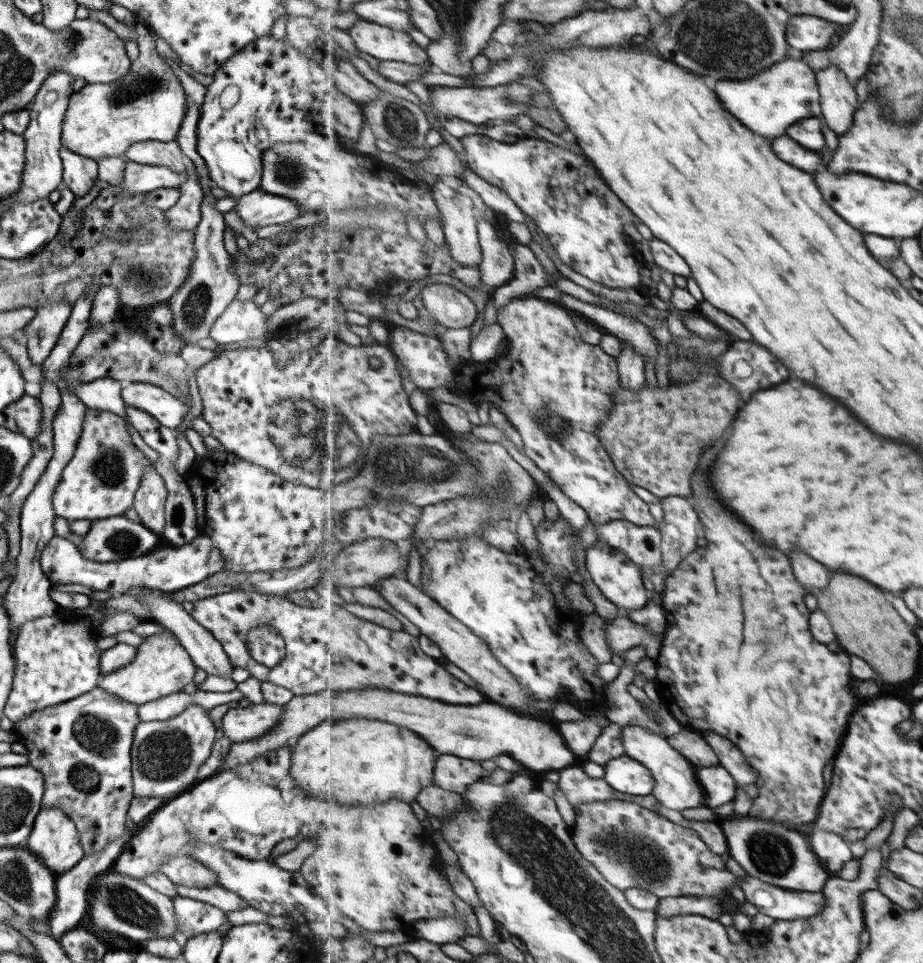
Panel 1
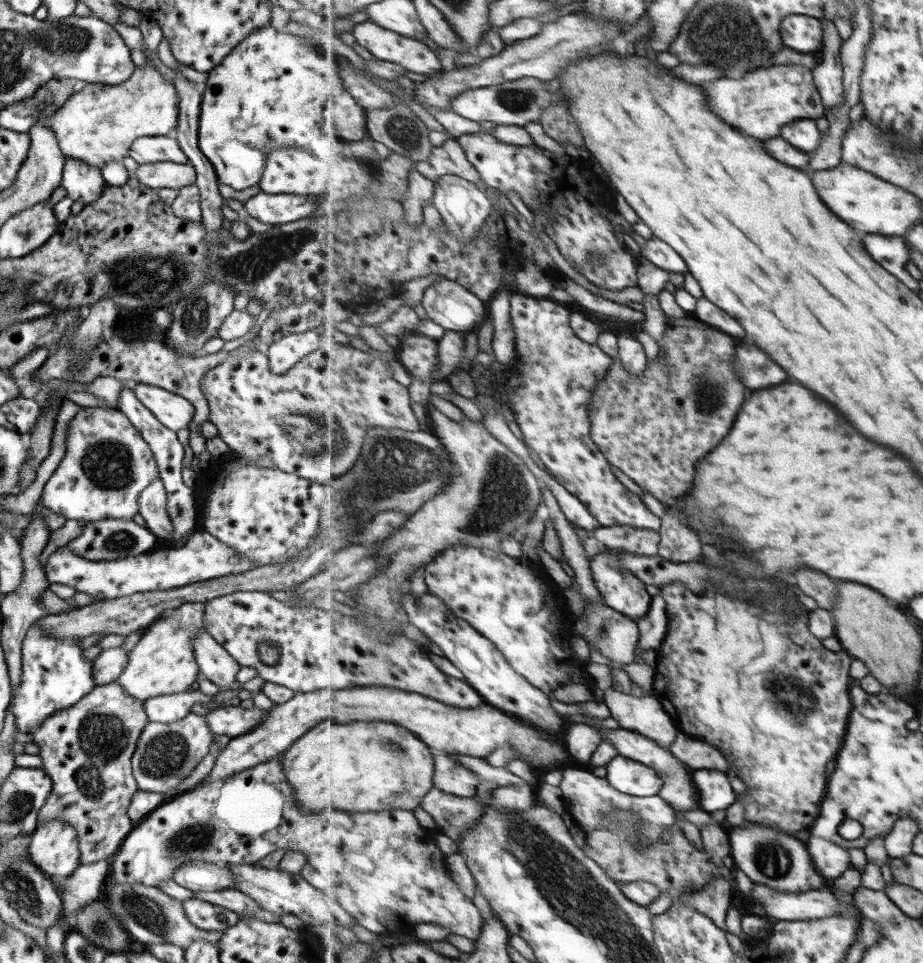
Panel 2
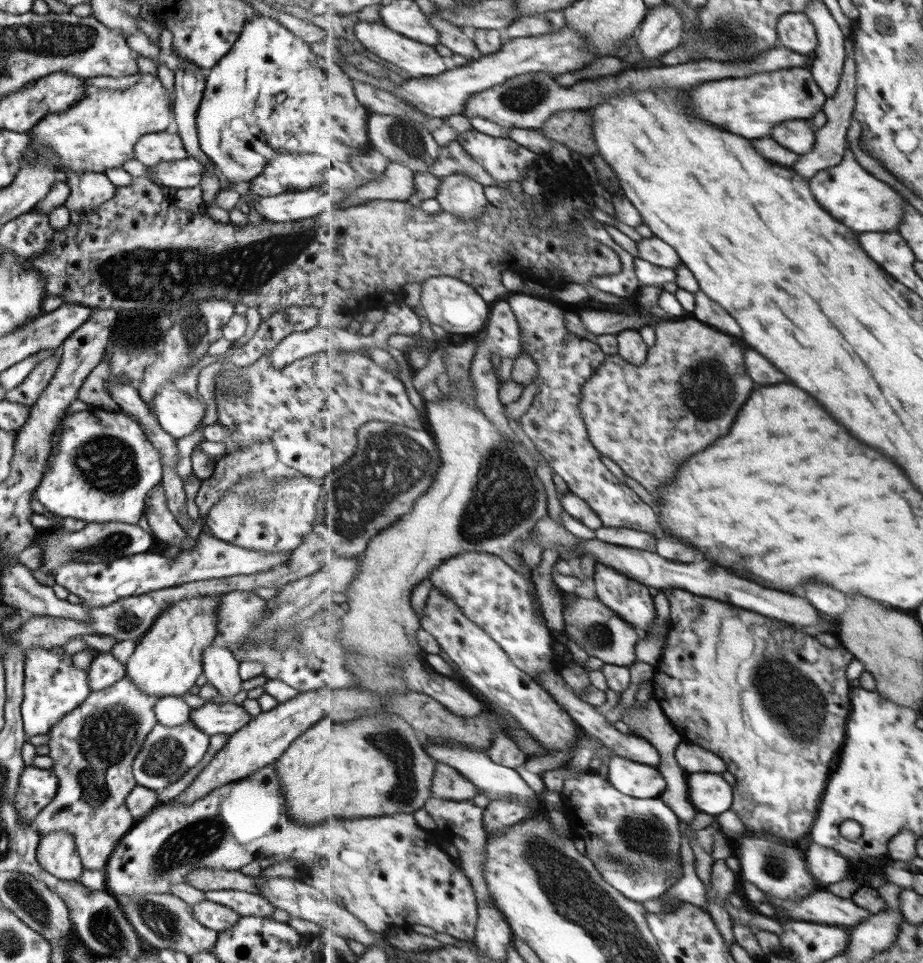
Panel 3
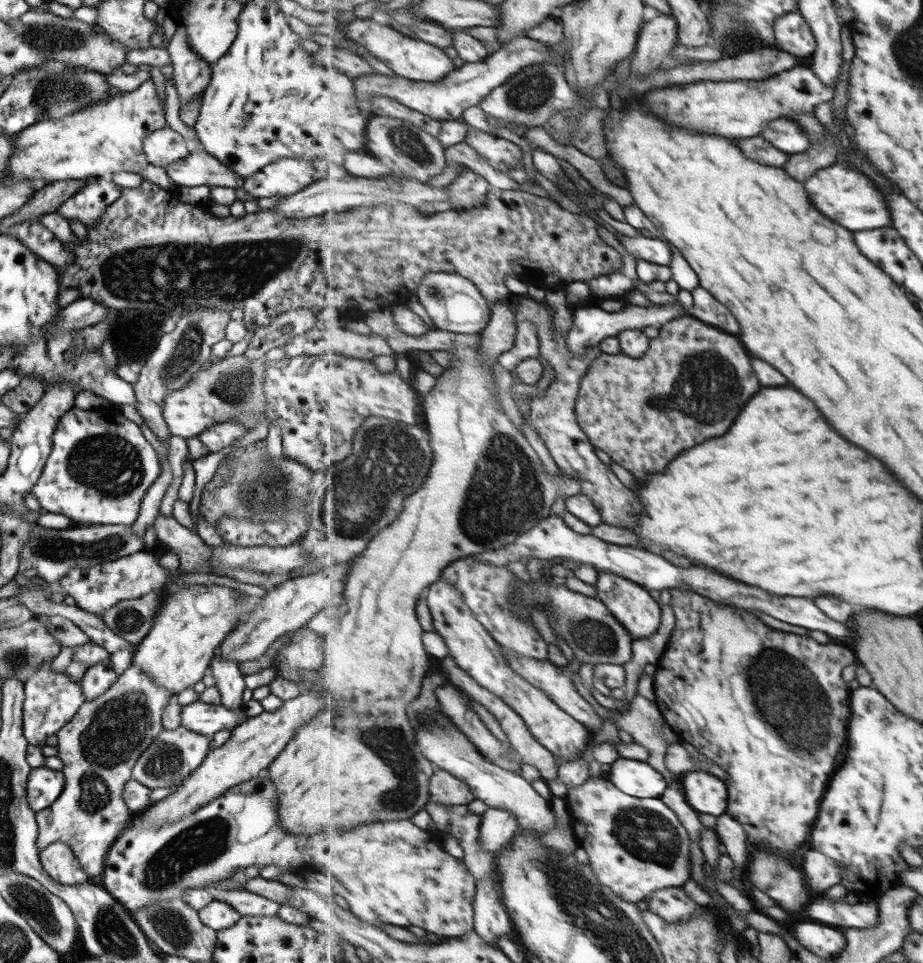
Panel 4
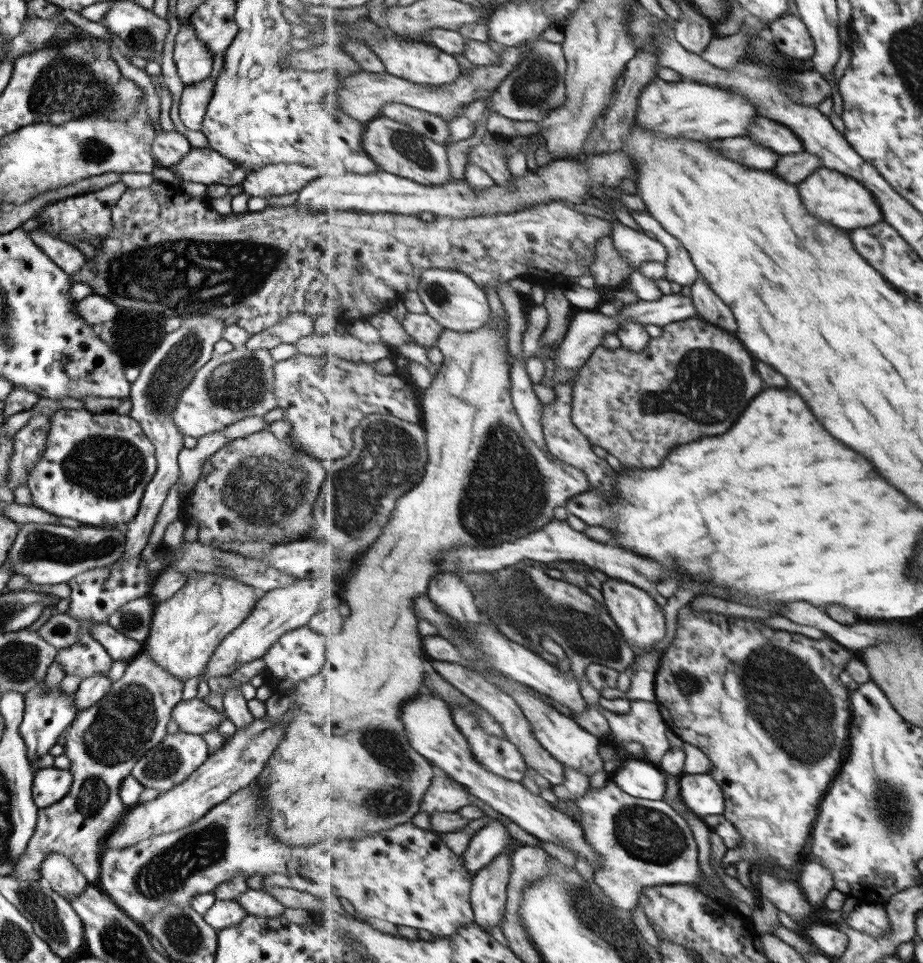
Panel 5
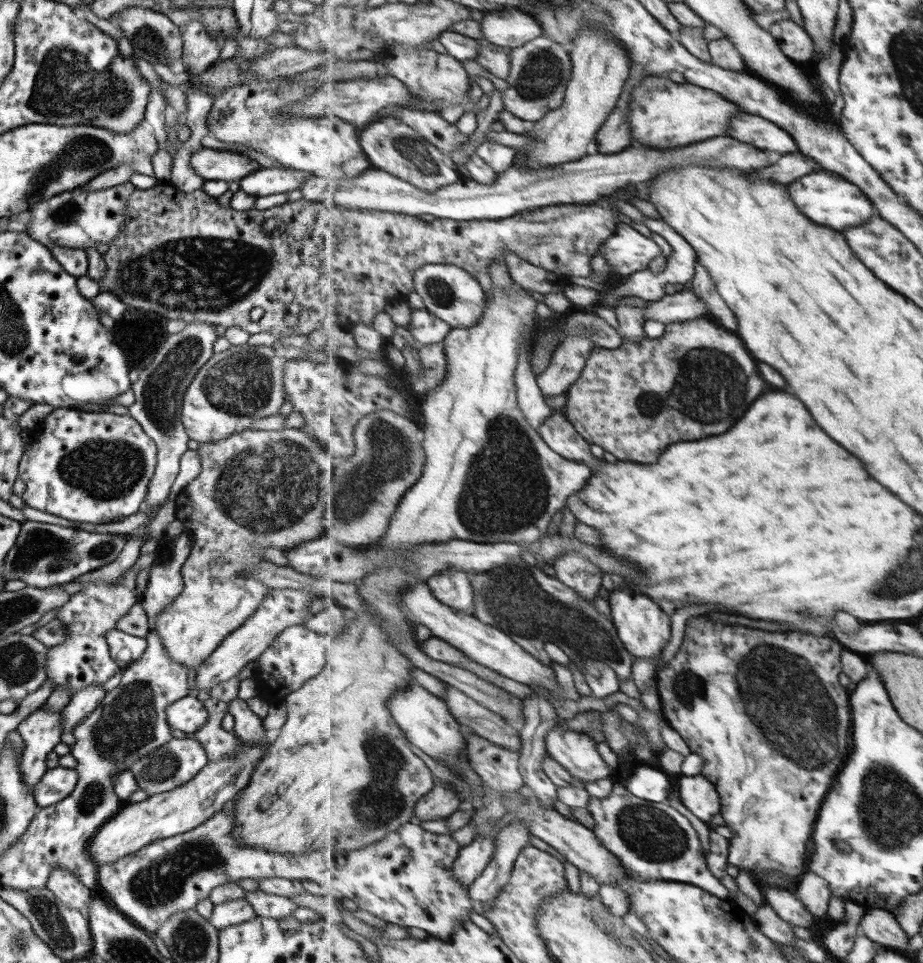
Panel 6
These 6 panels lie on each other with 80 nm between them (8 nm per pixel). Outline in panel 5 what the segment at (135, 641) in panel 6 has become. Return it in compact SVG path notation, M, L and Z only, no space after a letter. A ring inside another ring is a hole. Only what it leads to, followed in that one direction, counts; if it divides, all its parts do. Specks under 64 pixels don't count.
M93 623L87 626L89 626L91 638L97 640L97 644L103 646L112 661L119 662L121 666L133 660L142 650L142 643L125 638L107 623Z

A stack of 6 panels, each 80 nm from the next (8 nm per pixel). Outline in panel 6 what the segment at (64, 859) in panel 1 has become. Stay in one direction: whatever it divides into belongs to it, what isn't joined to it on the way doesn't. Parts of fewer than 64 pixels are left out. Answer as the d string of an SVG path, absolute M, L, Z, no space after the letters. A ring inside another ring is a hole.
M52 868L45 886L67 908L72 908L81 913L88 907L90 890L85 888L81 881L76 876L73 876L72 872L64 868Z

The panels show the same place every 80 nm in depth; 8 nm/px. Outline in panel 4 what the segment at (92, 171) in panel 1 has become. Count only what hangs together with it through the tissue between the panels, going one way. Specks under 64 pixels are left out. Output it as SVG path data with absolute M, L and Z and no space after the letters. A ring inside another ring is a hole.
M108 177L87 178L85 185L59 204L54 212L68 222L79 220L85 227L90 226L100 220L106 206L117 200L121 189Z

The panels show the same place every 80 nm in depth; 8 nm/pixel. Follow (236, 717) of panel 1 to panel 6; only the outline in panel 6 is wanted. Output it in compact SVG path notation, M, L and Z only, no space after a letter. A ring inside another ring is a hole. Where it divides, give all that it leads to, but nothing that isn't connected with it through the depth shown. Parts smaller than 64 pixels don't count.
M194 694L173 701L165 707L165 717L169 729L179 730L189 735L193 734L207 722L207 711L203 702L195 698Z

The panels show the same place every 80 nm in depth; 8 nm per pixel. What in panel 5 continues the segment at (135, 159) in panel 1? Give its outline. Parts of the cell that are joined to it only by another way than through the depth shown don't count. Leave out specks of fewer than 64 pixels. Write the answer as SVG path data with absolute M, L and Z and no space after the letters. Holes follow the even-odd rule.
M160 130L154 133L153 143L149 145L149 148L152 152L151 158L159 164L159 167L169 169L172 165L179 163L191 147L185 137L176 131L163 132Z

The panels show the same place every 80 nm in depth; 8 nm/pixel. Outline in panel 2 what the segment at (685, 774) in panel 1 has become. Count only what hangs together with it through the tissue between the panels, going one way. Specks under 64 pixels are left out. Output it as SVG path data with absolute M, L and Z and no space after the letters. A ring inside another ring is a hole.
M601 728L598 730L603 738L608 738L613 743L613 746L617 748L619 754L625 758L631 760L641 761L641 764L649 765L654 768L665 781L664 787L660 792L660 795L673 806L677 812L681 810L689 811L699 808L697 806L697 790L695 790L694 780L692 779L692 774L689 772L689 768L684 762L681 762L671 750L663 748L660 744L657 744L654 740L651 740L645 734L639 734L638 732L633 732L632 730L627 730L623 728L618 729L607 729Z

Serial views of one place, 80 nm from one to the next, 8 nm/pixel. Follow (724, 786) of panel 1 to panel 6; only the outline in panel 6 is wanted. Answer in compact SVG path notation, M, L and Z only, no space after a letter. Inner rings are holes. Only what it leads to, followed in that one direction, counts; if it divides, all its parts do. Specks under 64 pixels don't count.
M681 776L678 780L678 796L682 804L708 826L713 816L721 812L719 791L706 776Z

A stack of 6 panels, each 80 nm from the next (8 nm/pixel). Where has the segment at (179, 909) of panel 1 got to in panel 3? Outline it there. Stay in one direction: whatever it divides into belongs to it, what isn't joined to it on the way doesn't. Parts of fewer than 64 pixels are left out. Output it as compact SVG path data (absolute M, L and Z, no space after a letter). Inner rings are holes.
M203 899L201 902L191 906L193 918L201 924L201 926L210 928L215 932L231 928L240 917L226 906L215 904Z

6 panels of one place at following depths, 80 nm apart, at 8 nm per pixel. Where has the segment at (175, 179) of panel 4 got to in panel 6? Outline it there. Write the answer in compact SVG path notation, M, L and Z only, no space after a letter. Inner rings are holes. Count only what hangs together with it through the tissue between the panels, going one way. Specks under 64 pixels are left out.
M201 148L192 152L187 166L203 182L220 180L225 183L239 181L261 168L256 161L245 158L245 155L211 148Z

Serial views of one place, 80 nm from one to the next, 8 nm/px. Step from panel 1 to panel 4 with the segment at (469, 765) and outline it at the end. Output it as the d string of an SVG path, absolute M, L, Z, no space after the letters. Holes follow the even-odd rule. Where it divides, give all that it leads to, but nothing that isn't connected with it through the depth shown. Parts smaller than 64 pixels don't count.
M442 768L432 776L430 790L430 800L439 804L471 804L476 798L466 782Z

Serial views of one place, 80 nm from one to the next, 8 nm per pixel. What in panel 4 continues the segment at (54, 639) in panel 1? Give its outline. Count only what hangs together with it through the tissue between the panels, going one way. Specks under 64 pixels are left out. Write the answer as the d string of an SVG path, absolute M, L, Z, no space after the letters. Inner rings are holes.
M51 659L43 661L23 684L22 733L27 744L39 749L45 745L47 735L55 735L85 702L80 683L70 681L64 672L52 672L50 664Z

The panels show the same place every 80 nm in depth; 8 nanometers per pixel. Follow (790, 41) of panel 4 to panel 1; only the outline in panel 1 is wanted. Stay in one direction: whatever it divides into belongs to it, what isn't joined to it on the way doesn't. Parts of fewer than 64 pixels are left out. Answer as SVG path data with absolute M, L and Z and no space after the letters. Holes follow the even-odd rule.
M799 15L789 20L787 29L791 48L802 53L831 47L840 37L841 25L820 16Z

